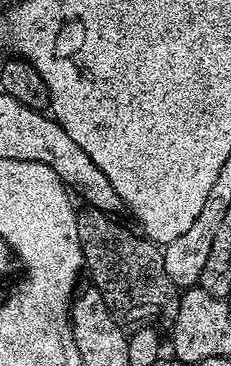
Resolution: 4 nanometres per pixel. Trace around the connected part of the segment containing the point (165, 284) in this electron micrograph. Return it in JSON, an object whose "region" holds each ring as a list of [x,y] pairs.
{"region":[[[88,205],[82,208],[77,211],[77,232],[83,267],[87,275],[89,271],[92,286],[99,289],[107,309],[122,328],[153,325],[164,315],[172,316],[177,309],[179,288],[167,277],[162,248],[136,230],[128,231],[123,224],[116,223],[112,214]]]}

